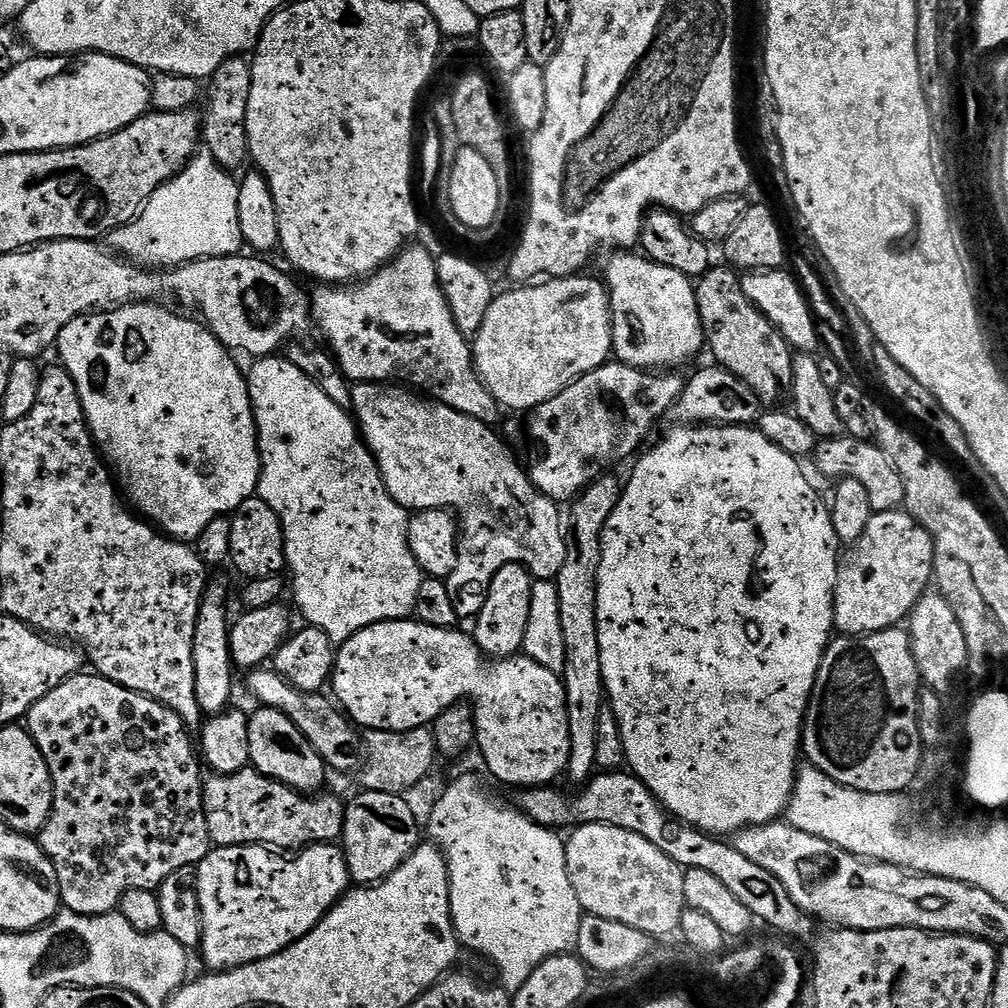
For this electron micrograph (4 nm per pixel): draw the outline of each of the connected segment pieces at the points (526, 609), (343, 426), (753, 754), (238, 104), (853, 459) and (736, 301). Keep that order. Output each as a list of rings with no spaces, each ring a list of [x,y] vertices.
[[[509,562],[492,576],[490,590],[482,602],[482,610],[474,617],[474,639],[481,652],[489,658],[515,656],[524,647],[526,622],[530,622],[530,598],[534,577],[523,564]]]
[[[283,355],[262,356],[253,364],[256,365],[252,369],[247,369],[246,379],[248,393],[252,399],[252,409],[256,415],[256,432],[260,435],[260,486],[258,495],[261,500],[265,500],[276,511],[282,522],[284,549],[288,559],[286,568],[289,573],[293,572],[292,580],[290,576],[290,592],[291,595],[292,592],[296,595],[296,600],[300,603],[300,612],[304,615],[303,623],[322,630],[332,639],[333,644],[339,646],[354,634],[358,634],[358,630],[366,630],[370,626],[381,624],[387,620],[409,619],[415,613],[418,590],[426,579],[408,541],[410,513],[407,508],[394,502],[371,450],[358,435],[357,421],[350,415],[349,409],[338,406],[338,402],[331,400],[310,377],[302,374],[302,370],[298,370],[298,366],[294,366]]]
[[[676,426],[665,440],[660,440],[648,453],[635,461],[636,469],[632,472],[628,484],[623,485],[620,500],[608,516],[604,527],[604,545],[602,558],[598,566],[598,646],[602,654],[602,678],[607,703],[614,710],[618,718],[618,726],[622,730],[622,746],[624,759],[632,775],[642,781],[658,798],[658,802],[666,811],[672,813],[677,820],[688,825],[689,828],[698,828],[717,838],[728,838],[739,834],[746,828],[760,828],[764,824],[779,821],[787,813],[788,804],[792,800],[792,791],[796,785],[798,763],[796,759],[802,756],[802,737],[804,735],[804,716],[808,713],[808,700],[814,690],[816,675],[830,641],[834,636],[834,617],[836,607],[832,604],[832,595],[836,593],[836,579],[842,559],[842,545],[836,537],[832,514],[827,503],[824,504],[816,497],[812,484],[808,481],[806,473],[800,469],[801,461],[797,457],[786,454],[786,450],[778,450],[770,438],[766,438],[759,430],[752,426]]]
[[[244,58],[230,59],[211,76],[210,85],[211,84],[212,89],[210,89],[209,92],[207,89],[206,92],[206,104],[208,100],[208,109],[203,109],[202,112],[202,140],[206,145],[207,155],[212,156],[214,162],[218,162],[218,166],[224,169],[225,172],[236,174],[245,167],[243,164],[245,163],[247,165],[250,160],[248,155],[248,135],[246,134],[246,106],[250,106],[252,65]]]
[[[847,434],[825,439],[814,453],[816,468],[832,482],[853,480],[862,482],[866,494],[870,494],[870,506],[873,513],[894,512],[904,503],[904,483],[902,474],[890,462],[890,458],[880,449],[879,444],[872,440],[859,440]]]
[[[713,266],[706,275],[695,281],[698,314],[704,327],[707,351],[719,367],[734,378],[742,378],[754,394],[758,394],[761,405],[776,406],[779,400],[787,401],[796,379],[792,365],[794,349],[777,330],[768,317],[756,309],[756,304],[746,298],[746,290],[740,285],[741,277],[731,267]]]

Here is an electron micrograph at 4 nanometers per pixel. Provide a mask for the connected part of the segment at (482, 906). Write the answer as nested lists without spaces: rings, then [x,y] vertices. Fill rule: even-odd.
[[[460,776],[440,797],[426,820],[426,836],[448,860],[450,910],[461,945],[485,956],[500,971],[505,992],[522,990],[526,978],[555,956],[571,953],[578,942],[578,928],[586,915],[570,886],[566,870],[566,840],[559,831],[543,828],[515,807],[499,804],[476,776]]]

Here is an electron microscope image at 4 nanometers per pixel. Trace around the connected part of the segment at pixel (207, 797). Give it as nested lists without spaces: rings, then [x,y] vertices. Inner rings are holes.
[[[249,766],[229,776],[209,775],[204,782],[204,813],[213,845],[221,848],[243,844],[263,844],[273,850],[303,850],[310,844],[330,844],[344,834],[345,801],[325,794],[308,795],[296,792],[277,780],[271,780]]]

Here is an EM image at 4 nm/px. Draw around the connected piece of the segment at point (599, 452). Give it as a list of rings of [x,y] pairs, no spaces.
[[[609,362],[579,376],[566,390],[531,409],[526,471],[532,485],[564,506],[600,479],[620,444],[624,444],[626,455],[635,457],[652,427],[663,416],[667,417],[680,400],[686,380],[676,375],[680,374],[657,374],[629,364]]]

